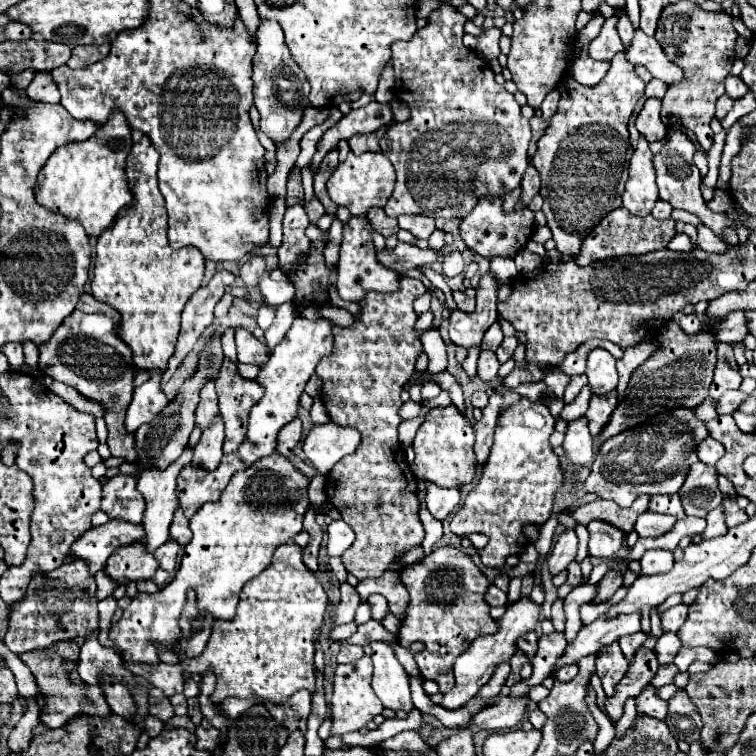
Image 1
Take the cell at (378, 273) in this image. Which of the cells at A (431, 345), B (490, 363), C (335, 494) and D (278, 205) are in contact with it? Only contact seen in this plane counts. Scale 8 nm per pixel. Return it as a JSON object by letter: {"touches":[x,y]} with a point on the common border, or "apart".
{"A":"apart","B":"apart","C":{"touches":[384,294]},"D":"apart"}

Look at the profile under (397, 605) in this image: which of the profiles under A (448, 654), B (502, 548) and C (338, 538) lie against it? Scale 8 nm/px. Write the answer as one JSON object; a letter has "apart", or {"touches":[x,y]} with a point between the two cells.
{"A":{"touches":[405,590]},"B":"apart","C":"apart"}

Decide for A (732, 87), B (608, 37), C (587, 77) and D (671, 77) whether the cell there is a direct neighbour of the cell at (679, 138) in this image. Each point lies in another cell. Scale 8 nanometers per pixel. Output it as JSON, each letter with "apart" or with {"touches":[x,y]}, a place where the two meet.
{"A":"apart","B":"apart","C":"apart","D":"apart"}

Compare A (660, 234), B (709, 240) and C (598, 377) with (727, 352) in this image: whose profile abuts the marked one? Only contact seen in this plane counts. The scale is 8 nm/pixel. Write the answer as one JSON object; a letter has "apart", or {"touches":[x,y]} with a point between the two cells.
{"A":"apart","B":"apart","C":"apart"}

